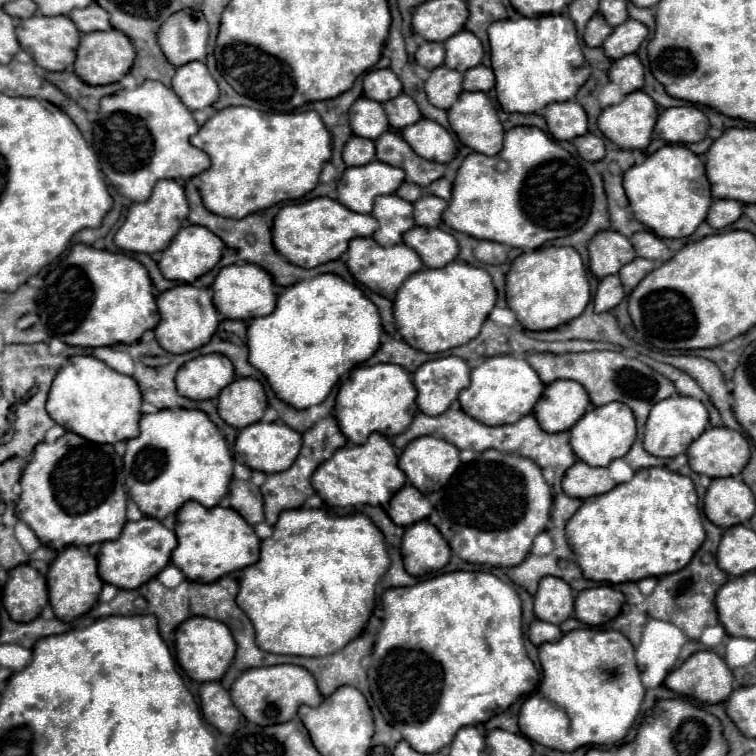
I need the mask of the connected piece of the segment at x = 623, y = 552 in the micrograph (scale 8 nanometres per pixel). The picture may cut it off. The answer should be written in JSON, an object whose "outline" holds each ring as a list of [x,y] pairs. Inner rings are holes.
{"outline":[[[642,468],[630,482],[618,484],[604,496],[584,500],[578,512],[566,524],[568,542],[576,554],[584,578],[592,582],[638,582],[648,576],[664,576],[684,568],[704,542],[704,528],[698,512],[698,498],[694,482],[688,476],[668,468]]]}

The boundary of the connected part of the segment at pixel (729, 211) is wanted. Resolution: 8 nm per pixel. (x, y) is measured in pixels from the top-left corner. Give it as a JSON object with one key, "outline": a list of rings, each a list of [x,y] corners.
{"outline":[[[714,200],[710,210],[708,210],[706,222],[716,230],[726,228],[742,216],[742,206],[744,204],[738,200]]]}

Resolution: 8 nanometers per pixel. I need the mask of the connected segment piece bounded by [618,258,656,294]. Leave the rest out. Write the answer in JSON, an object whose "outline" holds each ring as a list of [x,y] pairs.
{"outline":[[[636,258],[636,260],[632,260],[630,264],[626,264],[624,268],[620,268],[618,276],[620,276],[620,282],[622,282],[626,294],[632,292],[632,288],[636,288],[636,284],[638,284],[648,272],[652,272],[654,268],[656,268],[656,262],[644,260],[644,258]]]}

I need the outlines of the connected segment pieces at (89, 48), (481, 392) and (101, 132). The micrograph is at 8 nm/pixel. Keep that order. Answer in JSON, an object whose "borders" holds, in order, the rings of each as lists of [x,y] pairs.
{"borders":[[[[106,30],[106,32],[88,32],[82,34],[80,46],[76,52],[76,62],[74,62],[74,72],[92,86],[104,86],[118,82],[132,66],[134,62],[134,48],[130,40],[120,32],[120,30]]],[[[502,354],[484,358],[480,366],[470,372],[470,386],[460,392],[460,404],[468,416],[476,416],[482,424],[512,424],[532,412],[536,400],[542,396],[544,384],[532,370],[532,366],[514,354]]],[[[146,80],[134,90],[120,90],[106,96],[100,100],[96,124],[94,148],[100,158],[102,172],[112,186],[132,202],[148,200],[154,184],[162,178],[190,180],[210,168],[208,154],[188,142],[200,126],[172,88],[166,88],[162,82]]]]}

